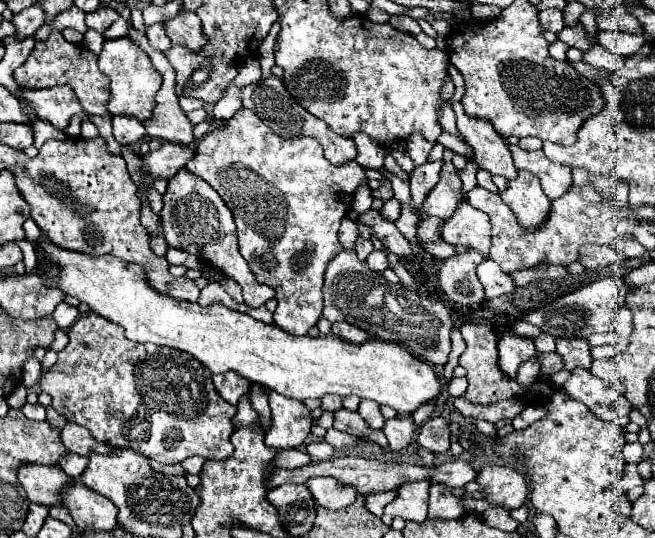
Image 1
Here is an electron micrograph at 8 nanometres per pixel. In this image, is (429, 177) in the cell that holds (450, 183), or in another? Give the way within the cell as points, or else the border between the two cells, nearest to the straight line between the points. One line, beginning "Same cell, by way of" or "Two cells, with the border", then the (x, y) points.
Two cells, with the border (421, 215), (423, 210), (423, 203), (425, 202), (427, 195), (429, 195), (429, 193), (435, 188), (435, 185), (439, 184), (440, 174), (444, 164)

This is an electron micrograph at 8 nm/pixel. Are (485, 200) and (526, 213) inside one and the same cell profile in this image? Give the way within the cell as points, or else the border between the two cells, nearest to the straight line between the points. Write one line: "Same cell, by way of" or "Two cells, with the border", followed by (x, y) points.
Two cells, with the border (500, 194), (501, 199), (515, 214), (516, 220), (524, 232), (535, 232), (542, 228), (549, 218), (552, 202)

